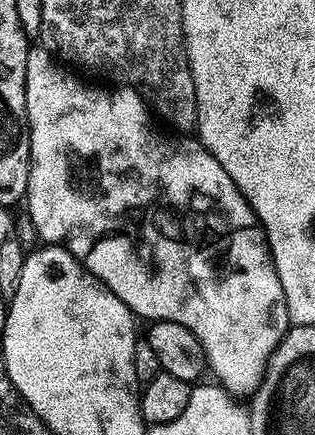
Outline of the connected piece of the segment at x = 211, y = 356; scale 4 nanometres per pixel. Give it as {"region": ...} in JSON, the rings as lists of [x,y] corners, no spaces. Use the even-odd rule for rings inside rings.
{"region":[[[30,47],[25,75],[25,113],[29,116],[27,205],[29,204],[29,216],[33,219],[34,230],[45,239],[42,241],[46,245],[64,246],[75,259],[82,261],[85,271],[95,274],[95,278],[102,280],[133,311],[134,317],[142,321],[145,319],[145,322],[166,320],[179,322],[179,326],[187,326],[187,330],[191,330],[191,334],[199,338],[205,351],[208,371],[210,373],[213,371],[217,375],[216,383],[234,397],[252,397],[260,386],[261,379],[265,377],[265,367],[269,364],[271,354],[291,327],[283,286],[279,282],[279,274],[273,265],[273,255],[259,218],[243,198],[239,186],[235,186],[231,174],[227,174],[221,163],[210,152],[205,151],[200,139],[189,134],[164,136],[163,133],[157,132],[158,125],[151,115],[149,105],[134,88],[128,86],[96,88],[93,84],[84,84],[80,80],[82,79],[80,75],[72,76],[68,71],[72,72],[68,67],[58,63],[53,53],[46,48]]]}

